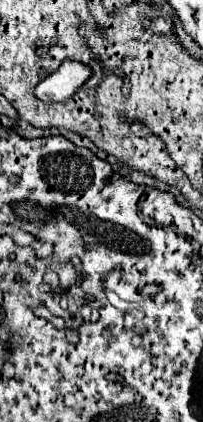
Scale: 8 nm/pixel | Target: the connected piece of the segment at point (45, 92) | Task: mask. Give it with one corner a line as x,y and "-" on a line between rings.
64,61
60,69
48,75
36,87
36,97
44,101
64,101
76,93
76,89
90,77
90,69
78,65
78,61

